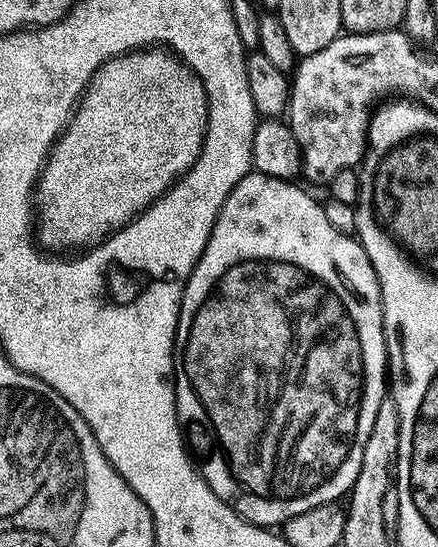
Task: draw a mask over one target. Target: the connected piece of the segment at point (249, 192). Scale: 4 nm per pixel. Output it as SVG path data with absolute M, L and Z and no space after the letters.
M251 172L244 176L244 180L240 180L240 184L236 184L236 188L232 188L228 200L224 200L224 204L220 208L218 219L214 222L212 232L206 241L204 252L194 266L194 270L190 273L190 279L182 293L182 303L178 313L178 331L174 337L174 373L172 381L174 383L174 403L178 409L178 424L182 428L185 441L188 443L197 465L200 467L202 478L210 485L212 492L216 492L218 499L228 503L240 517L246 519L247 522L254 523L256 526L265 526L267 528L281 527L292 516L300 516L320 504L338 502L341 499L341 494L349 495L353 491L354 481L360 472L360 464L364 460L364 444L368 444L368 436L372 436L372 424L376 424L376 408L380 408L382 399L387 397L388 394L388 361L386 362L386 357L388 357L386 349L388 335L382 324L382 289L378 283L376 272L372 268L362 243L358 241L357 237L351 236L344 231L338 231L333 227L331 221L328 220L328 216L325 215L323 203L319 200L317 202L308 191L301 190L300 187L294 185L298 184L285 178L270 178L267 174Z

